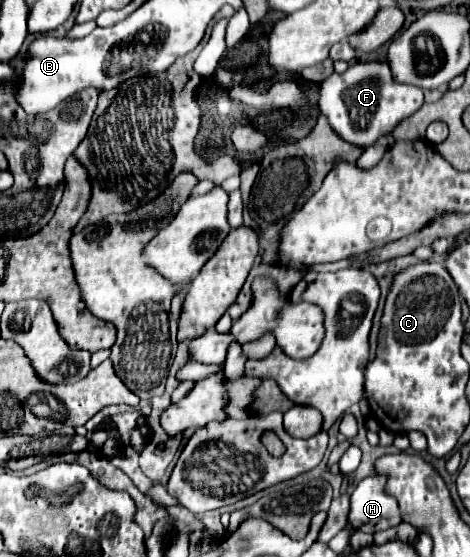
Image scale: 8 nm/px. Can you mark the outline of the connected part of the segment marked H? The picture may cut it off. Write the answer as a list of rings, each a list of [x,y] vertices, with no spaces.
[[[369,476],[357,484],[349,512],[349,524],[355,530],[373,534],[403,522],[397,500],[385,492],[385,482],[385,476]]]

